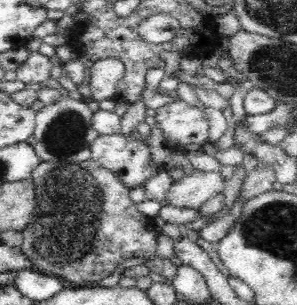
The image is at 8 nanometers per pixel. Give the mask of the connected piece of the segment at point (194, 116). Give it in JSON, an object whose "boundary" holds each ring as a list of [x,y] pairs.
{"boundary":[[[181,100],[156,109],[155,121],[163,133],[164,145],[184,153],[187,145],[203,145],[209,141],[209,123],[205,113]]]}

